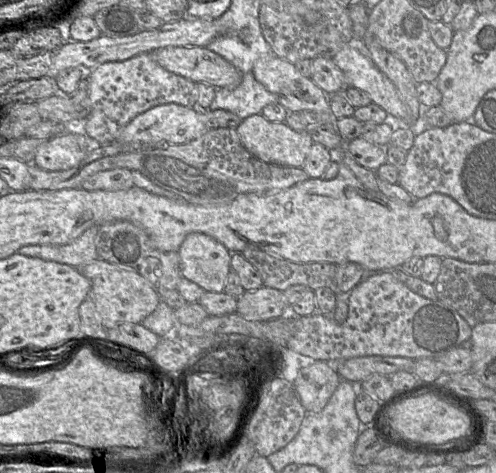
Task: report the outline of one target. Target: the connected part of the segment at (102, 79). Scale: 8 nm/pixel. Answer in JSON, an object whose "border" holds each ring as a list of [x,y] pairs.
{"border":[[[141,53],[124,61],[103,63],[87,73],[90,88],[90,114],[82,124],[82,132],[92,139],[95,145],[110,144],[117,139],[119,131],[136,116],[155,106],[168,103],[176,103],[189,108],[197,106],[196,83],[164,69],[153,59],[151,53]]]}

